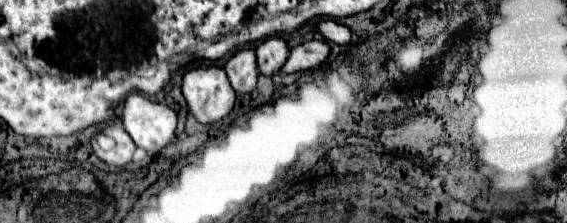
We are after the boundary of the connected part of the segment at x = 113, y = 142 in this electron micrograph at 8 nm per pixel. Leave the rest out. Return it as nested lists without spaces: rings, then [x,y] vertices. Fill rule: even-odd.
[[[120,122],[106,124],[100,132],[96,132],[90,138],[90,142],[92,142],[94,154],[102,162],[110,166],[120,166],[120,168],[132,162],[132,154],[136,150],[132,138],[128,136],[128,132],[122,128]]]

